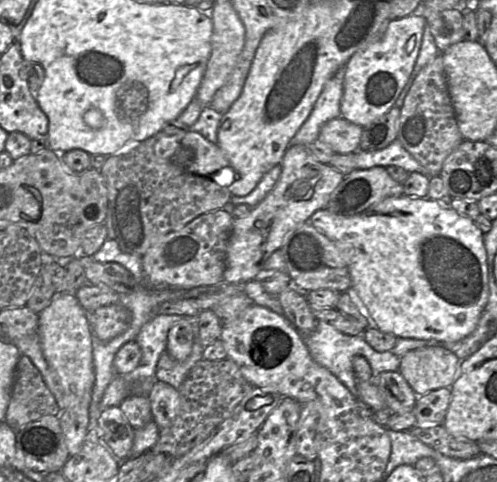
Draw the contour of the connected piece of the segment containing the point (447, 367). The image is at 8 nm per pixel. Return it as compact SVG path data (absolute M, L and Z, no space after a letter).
M429 346L405 353L398 371L419 397L440 388L451 388L461 361L446 348Z

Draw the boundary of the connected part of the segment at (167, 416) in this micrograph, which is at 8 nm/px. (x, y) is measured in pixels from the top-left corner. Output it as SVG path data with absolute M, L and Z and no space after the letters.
M156 381L148 394L148 399L152 420L155 421L159 430L169 427L180 404L178 390L166 382Z

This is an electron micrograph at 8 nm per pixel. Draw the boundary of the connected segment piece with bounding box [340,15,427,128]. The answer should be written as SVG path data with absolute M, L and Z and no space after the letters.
M416 15L392 20L377 41L349 59L344 71L342 118L367 128L394 107L415 66L426 25L424 17Z

